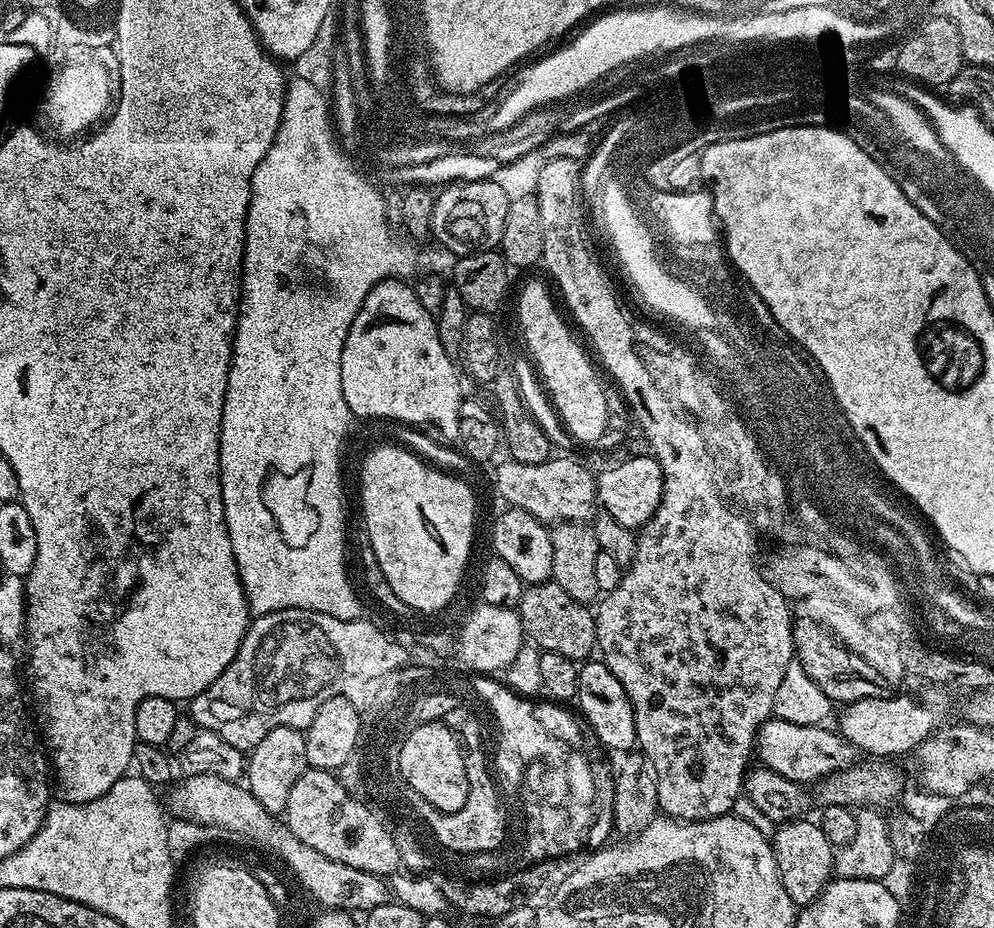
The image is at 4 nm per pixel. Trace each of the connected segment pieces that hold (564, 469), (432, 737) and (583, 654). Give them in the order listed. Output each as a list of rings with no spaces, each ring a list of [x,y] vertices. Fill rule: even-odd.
[[[557,455],[546,462],[517,464],[507,462],[496,468],[496,488],[505,505],[526,510],[545,522],[588,522],[598,508],[596,476],[576,460]]]
[[[437,722],[420,726],[405,738],[400,758],[402,778],[426,798],[426,802],[438,812],[457,812],[466,806],[468,779],[464,765],[464,749],[459,736]]]
[[[553,579],[547,580],[545,584],[527,585],[520,599],[518,613],[525,637],[540,650],[584,662],[597,647],[593,609],[588,604],[580,604],[570,598],[570,594],[566,594],[566,590],[562,590],[562,586],[558,586]]]

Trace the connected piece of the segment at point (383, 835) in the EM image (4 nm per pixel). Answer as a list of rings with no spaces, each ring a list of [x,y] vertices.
[[[320,768],[303,772],[290,790],[290,802],[286,802],[282,816],[289,830],[306,846],[334,858],[334,862],[385,878],[401,871],[402,856],[395,845],[393,829],[346,791],[339,775]]]

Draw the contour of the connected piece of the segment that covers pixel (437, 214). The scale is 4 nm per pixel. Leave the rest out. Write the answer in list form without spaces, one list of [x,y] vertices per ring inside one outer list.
[[[493,178],[441,187],[436,193],[436,200],[432,202],[431,235],[436,236],[438,243],[453,248],[457,257],[495,249],[504,233],[509,203],[505,191]]]

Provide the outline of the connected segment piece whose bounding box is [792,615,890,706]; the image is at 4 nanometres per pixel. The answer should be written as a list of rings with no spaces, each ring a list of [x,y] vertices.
[[[801,615],[793,623],[792,647],[795,659],[833,705],[847,706],[866,698],[886,698],[890,695],[890,684],[878,670],[874,670],[858,654],[852,653],[824,625],[809,616]]]

